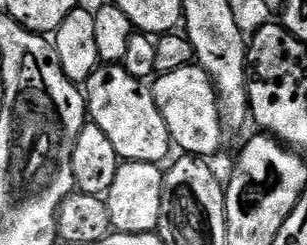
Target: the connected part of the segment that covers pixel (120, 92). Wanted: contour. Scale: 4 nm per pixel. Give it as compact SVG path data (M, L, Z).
M101 64L88 77L86 83L86 114L91 125L102 128L114 144L114 152L125 162L154 162L163 163L168 153L173 153L172 137L166 128L166 120L162 120L162 112L158 112L158 104L154 104L151 89L141 79L130 76L122 64Z

